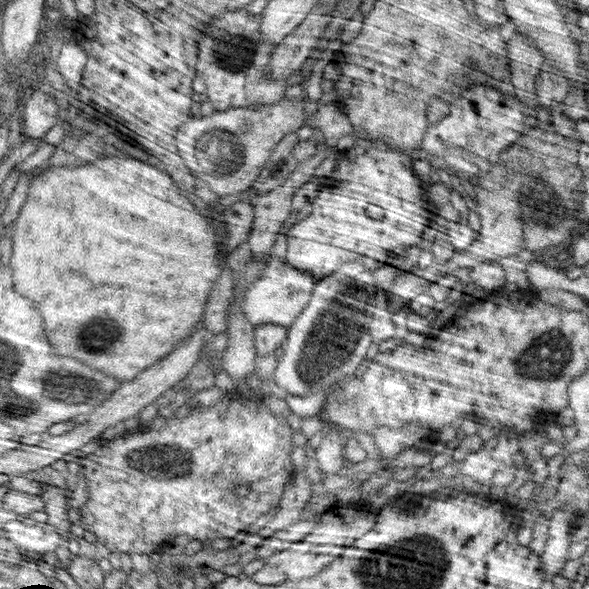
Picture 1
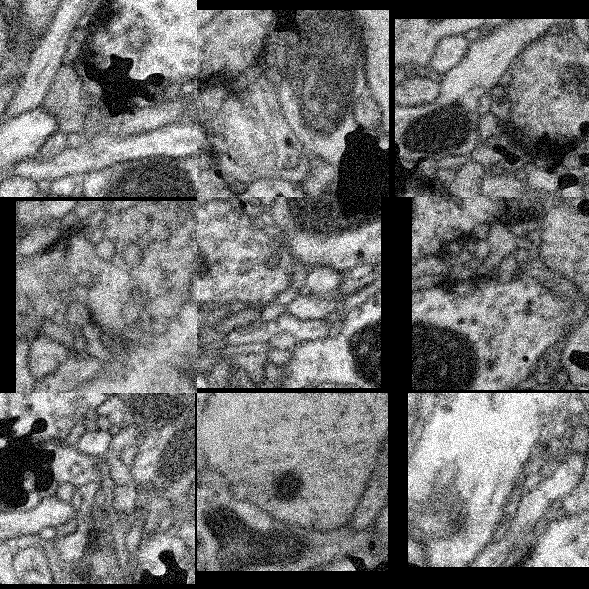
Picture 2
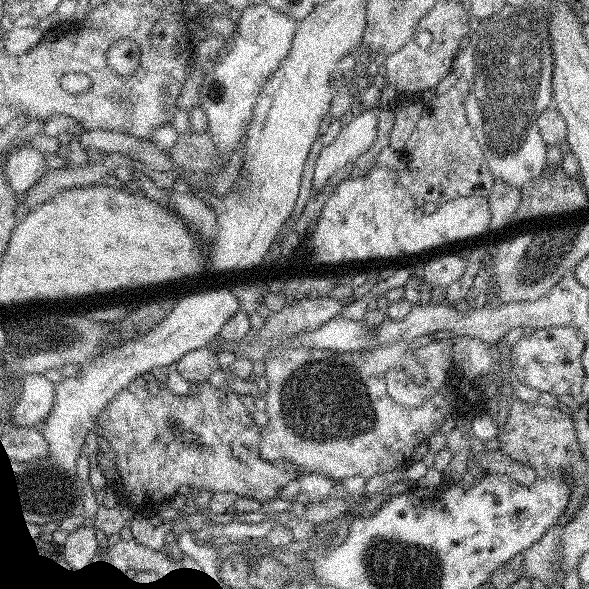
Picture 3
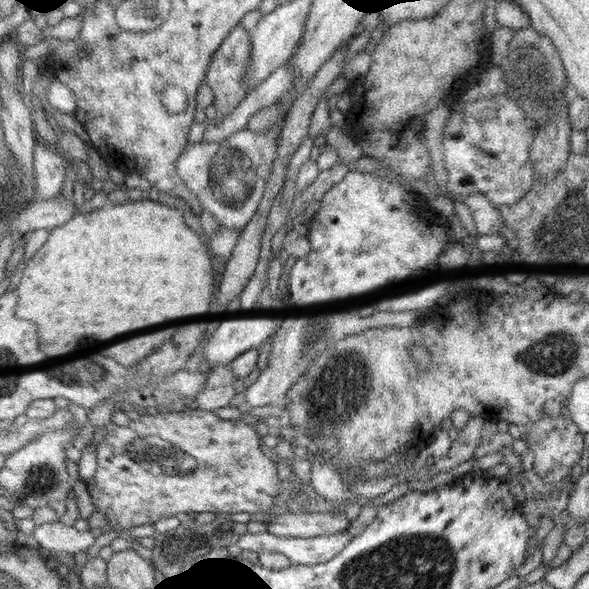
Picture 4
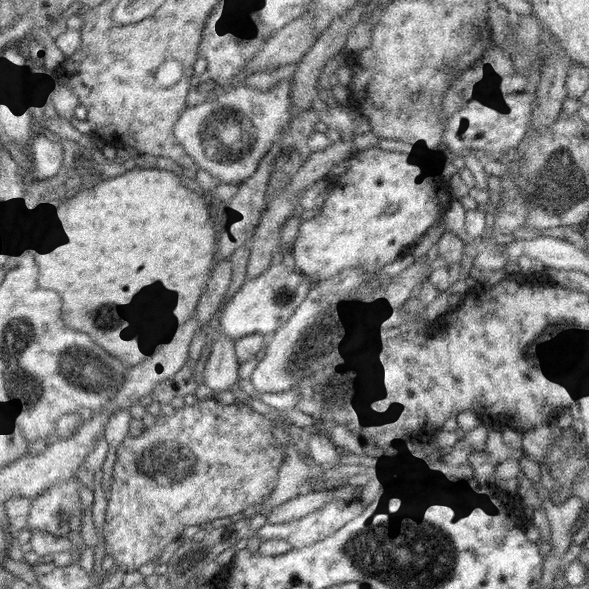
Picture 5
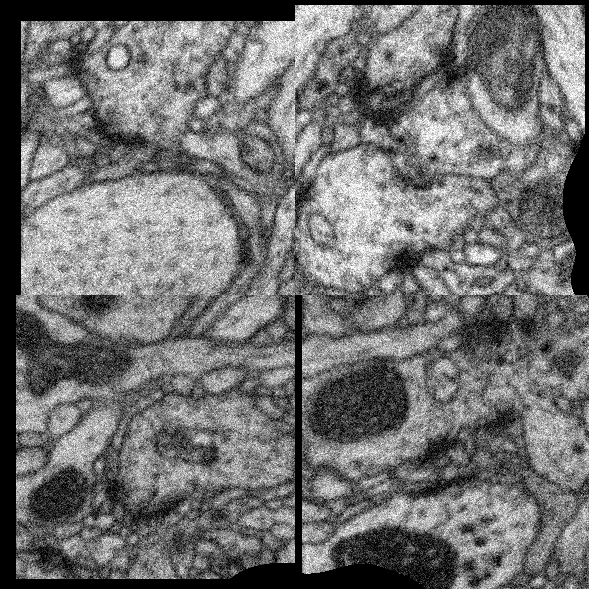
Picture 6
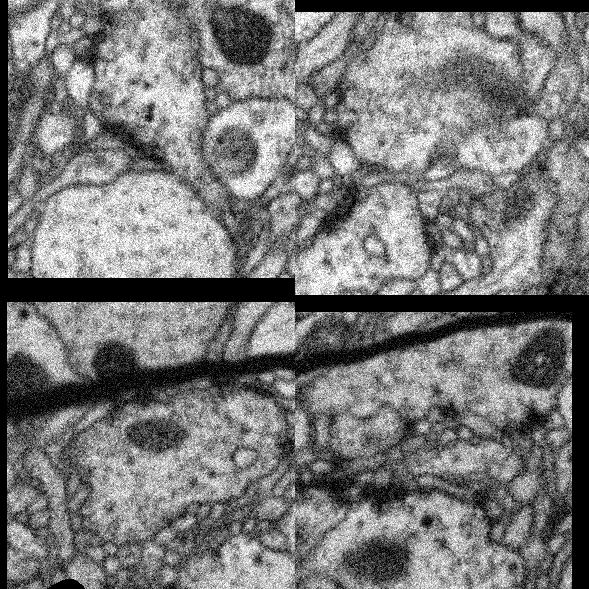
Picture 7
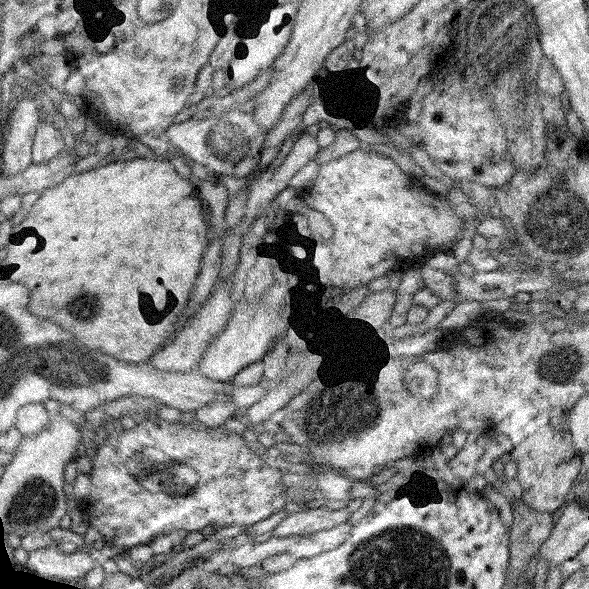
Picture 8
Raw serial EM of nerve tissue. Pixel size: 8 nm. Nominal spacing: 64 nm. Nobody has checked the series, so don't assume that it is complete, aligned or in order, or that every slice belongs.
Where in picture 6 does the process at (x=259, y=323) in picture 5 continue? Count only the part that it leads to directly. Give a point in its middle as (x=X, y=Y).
(x=240, y=323)

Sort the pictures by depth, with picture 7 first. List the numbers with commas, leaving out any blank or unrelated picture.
7, 1, 5, 4, 8, 6, 2, 3

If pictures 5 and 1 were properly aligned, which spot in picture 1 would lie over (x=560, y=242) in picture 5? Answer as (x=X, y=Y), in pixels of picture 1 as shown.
(x=547, y=264)

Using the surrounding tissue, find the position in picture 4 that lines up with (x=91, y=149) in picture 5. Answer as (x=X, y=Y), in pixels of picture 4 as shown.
(x=95, y=167)

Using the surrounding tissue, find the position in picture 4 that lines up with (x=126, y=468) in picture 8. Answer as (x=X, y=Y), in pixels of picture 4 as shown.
(x=130, y=454)

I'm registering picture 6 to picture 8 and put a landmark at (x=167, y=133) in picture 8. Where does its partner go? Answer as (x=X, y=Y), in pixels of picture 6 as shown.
(x=192, y=142)

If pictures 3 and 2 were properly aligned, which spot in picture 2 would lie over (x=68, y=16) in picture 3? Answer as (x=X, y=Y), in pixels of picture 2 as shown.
(x=85, y=215)

